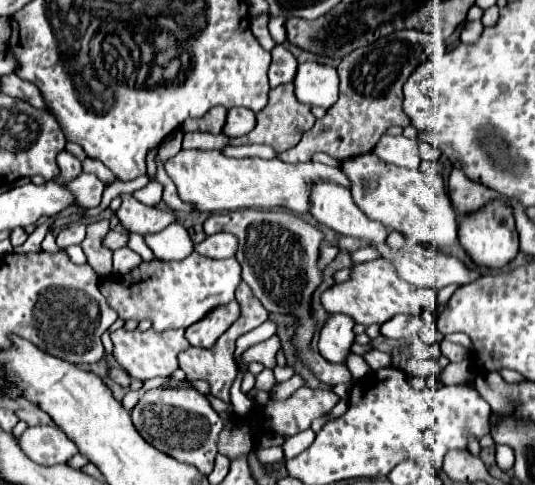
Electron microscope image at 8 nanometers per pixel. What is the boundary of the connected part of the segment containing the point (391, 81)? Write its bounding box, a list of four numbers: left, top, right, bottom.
[277,29,429,163]

